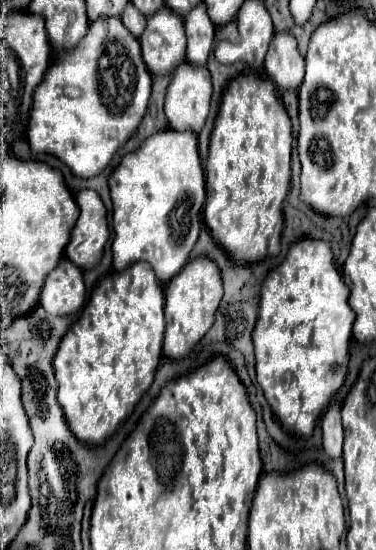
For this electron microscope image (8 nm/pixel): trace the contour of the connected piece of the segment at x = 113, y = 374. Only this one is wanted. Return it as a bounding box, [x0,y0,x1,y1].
[53,262,165,446]

